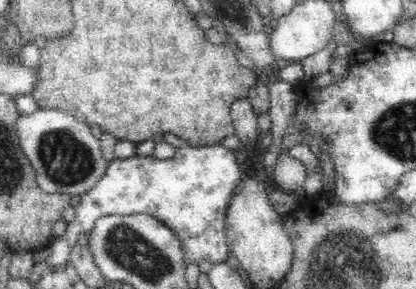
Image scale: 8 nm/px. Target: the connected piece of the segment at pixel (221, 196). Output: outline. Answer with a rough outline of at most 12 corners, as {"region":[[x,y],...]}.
{"region":[[220,142],[114,158],[80,195],[48,265],[98,216],[158,216],[185,263],[224,262],[241,184]]}

